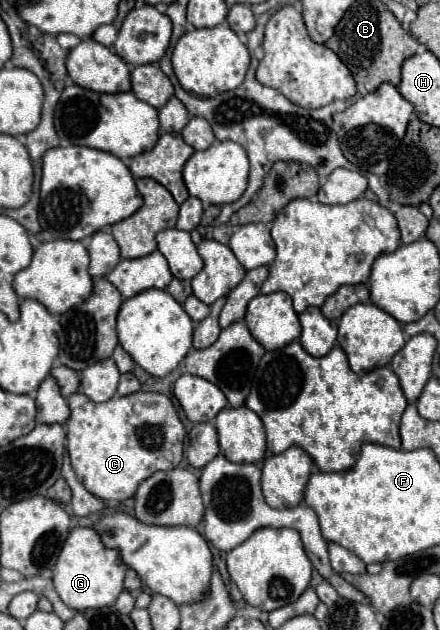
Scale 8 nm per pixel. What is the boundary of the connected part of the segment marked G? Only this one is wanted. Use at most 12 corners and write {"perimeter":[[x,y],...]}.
{"perimeter":[[90,527],[70,531],[54,587],[74,611],[108,607],[126,567]]}

